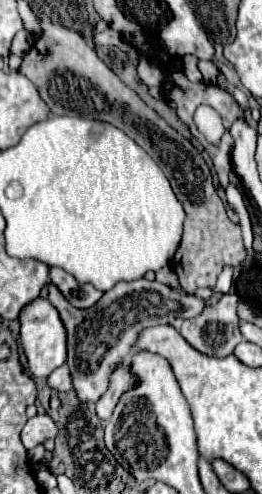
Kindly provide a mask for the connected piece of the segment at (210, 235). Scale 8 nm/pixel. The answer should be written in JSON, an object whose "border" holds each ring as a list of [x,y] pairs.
{"border":[[[38,19],[38,25],[40,37],[24,55],[18,71],[36,85],[40,97],[54,115],[76,115],[110,123],[134,139],[154,159],[154,163],[168,177],[186,211],[182,243],[170,263],[178,275],[180,287],[186,293],[194,293],[200,287],[214,287],[224,265],[238,267],[244,263],[246,249],[242,243],[240,223],[232,223],[228,219],[200,151],[176,129],[172,129],[152,107],[148,107],[136,91],[124,85],[114,71],[96,57],[94,49],[86,45],[82,35],[62,25],[44,23],[42,19]]]}

